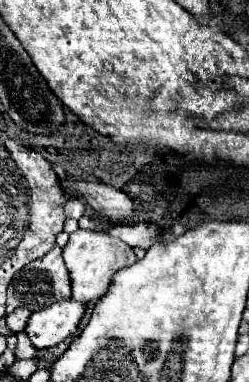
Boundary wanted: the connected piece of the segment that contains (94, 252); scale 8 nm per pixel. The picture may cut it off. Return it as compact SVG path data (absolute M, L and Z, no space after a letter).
M76 230L70 234L68 244L62 248L62 256L66 262L66 268L70 272L72 280L72 298L80 302L90 302L90 300L100 300L106 292L108 286L112 284L112 276L126 266L136 264L136 254L134 248L124 244L122 240L110 236L104 230Z

